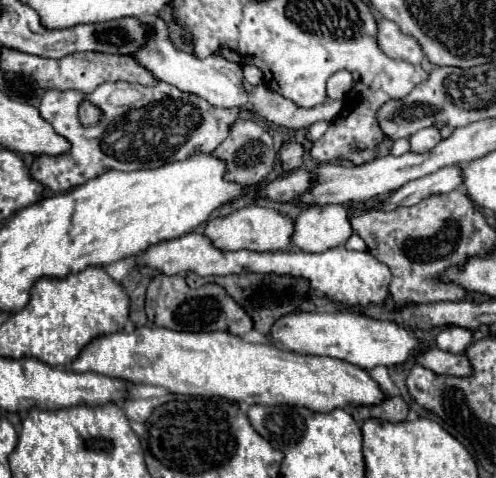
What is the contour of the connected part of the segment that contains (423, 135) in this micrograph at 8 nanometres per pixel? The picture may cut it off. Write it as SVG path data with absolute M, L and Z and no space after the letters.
M427 127L427 129L421 129L417 131L415 135L409 137L409 143L411 143L411 153L427 153L431 151L437 143L441 141L441 135L439 135L439 129L437 127Z

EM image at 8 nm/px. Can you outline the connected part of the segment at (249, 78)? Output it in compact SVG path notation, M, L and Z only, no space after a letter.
M245 65L245 67L243 67L243 79L245 79L247 83L251 83L251 85L261 85L263 73L261 73L255 65Z

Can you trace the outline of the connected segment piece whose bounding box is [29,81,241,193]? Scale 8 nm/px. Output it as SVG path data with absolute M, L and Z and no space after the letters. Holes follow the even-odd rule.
M159 81L157 85L145 87L139 83L103 83L93 93L81 91L45 91L41 105L37 107L39 115L53 127L53 131L65 137L71 143L67 153L57 157L39 155L35 157L29 175L49 187L55 193L69 191L71 187L83 185L85 181L115 169L115 171L137 171L161 167L165 163L181 161L197 151L213 153L217 145L229 135L229 129L239 119L241 109L217 109L205 99L179 91L177 87ZM83 101L93 103L101 109L97 125L85 127L79 123L77 109Z

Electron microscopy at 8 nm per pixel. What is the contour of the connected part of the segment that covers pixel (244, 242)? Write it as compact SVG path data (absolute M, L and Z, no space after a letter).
M249 205L249 207L229 213L227 217L217 217L217 219L207 221L203 235L211 241L213 247L217 247L221 251L249 249L249 251L263 253L263 251L287 251L291 247L291 243L289 243L291 233L293 233L291 217L277 215L277 209Z

